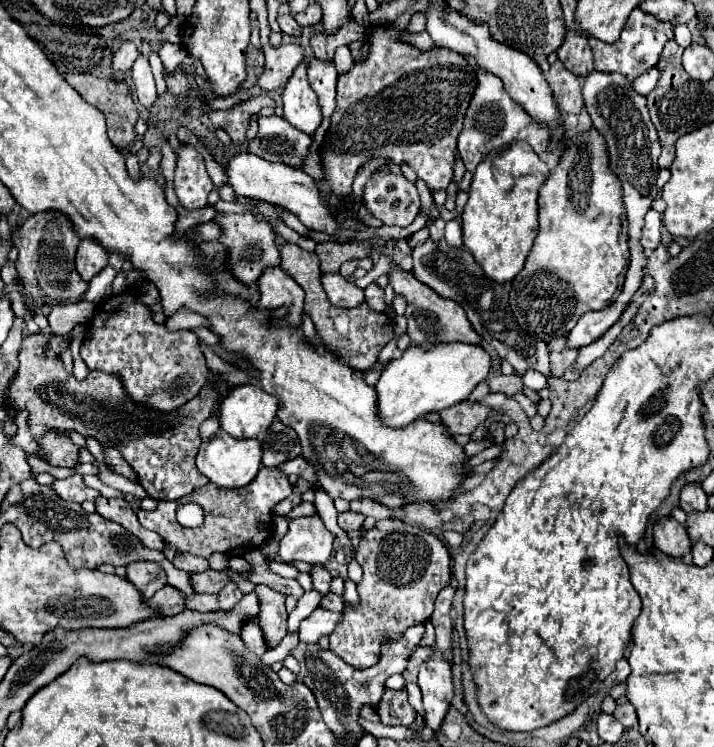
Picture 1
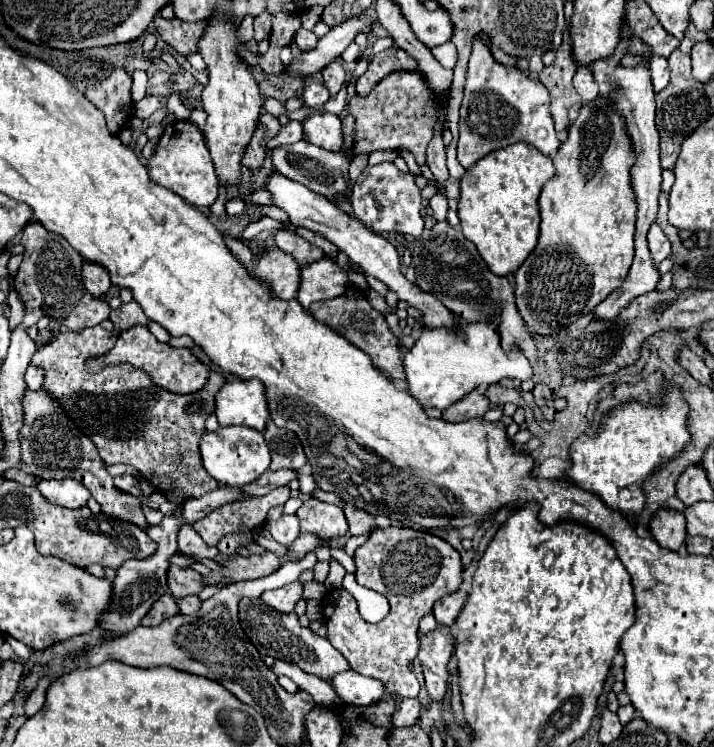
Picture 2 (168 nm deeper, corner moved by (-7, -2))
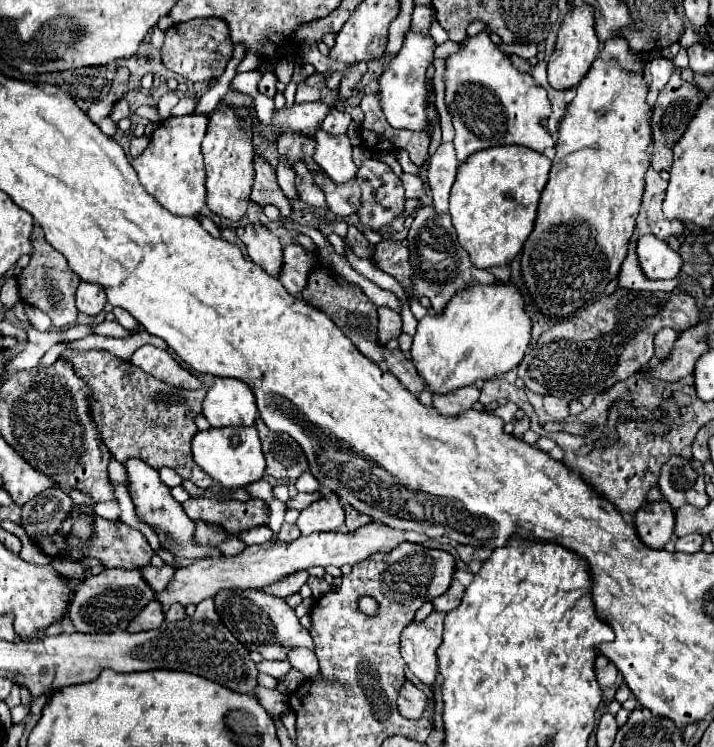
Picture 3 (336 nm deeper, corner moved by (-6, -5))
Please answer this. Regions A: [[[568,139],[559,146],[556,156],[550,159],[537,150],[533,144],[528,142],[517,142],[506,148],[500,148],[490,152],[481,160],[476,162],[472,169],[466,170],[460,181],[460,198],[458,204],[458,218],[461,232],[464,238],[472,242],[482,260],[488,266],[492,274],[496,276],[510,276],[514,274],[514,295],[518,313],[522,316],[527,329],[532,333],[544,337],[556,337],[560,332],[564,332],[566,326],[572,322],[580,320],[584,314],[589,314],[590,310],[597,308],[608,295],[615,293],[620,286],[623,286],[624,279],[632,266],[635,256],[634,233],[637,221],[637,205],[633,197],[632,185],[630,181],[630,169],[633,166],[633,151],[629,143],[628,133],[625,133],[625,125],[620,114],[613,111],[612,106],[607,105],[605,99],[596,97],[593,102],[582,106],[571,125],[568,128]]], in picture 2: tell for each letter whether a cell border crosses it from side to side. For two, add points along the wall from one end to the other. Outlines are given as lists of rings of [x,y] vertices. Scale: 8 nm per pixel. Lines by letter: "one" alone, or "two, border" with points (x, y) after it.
A: two, border (553, 159), (553, 175), (541, 188), (537, 199), (540, 217), (537, 242), (514, 274)

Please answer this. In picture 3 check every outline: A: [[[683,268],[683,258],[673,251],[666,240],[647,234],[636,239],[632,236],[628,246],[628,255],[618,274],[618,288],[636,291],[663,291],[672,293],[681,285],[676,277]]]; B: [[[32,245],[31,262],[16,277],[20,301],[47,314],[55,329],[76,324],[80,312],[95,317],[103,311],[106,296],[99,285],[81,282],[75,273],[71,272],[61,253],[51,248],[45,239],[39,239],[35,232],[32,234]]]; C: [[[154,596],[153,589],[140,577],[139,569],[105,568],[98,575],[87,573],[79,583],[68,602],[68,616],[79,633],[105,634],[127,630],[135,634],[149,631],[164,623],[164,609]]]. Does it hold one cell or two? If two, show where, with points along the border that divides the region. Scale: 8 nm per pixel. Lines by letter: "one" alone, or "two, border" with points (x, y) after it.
A: two, border (636, 239), (635, 256), (641, 272), (650, 280), (675, 278)
B: two, border (82, 282), (75, 292), (75, 305), (79, 312)
C: two, border (153, 600), (128, 623), (127, 629)

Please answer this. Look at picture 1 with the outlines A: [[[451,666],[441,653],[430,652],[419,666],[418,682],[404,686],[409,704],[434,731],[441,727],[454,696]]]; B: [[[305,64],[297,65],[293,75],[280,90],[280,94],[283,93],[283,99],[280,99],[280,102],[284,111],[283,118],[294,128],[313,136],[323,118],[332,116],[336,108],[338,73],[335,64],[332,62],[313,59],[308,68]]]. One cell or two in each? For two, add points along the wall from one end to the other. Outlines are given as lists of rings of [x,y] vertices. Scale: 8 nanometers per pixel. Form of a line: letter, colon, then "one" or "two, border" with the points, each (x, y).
A: two, border (417, 683), (425, 711), (424, 719)
B: two, border (308, 68), (306, 70), (306, 79), (316, 95), (321, 113), (324, 116)

